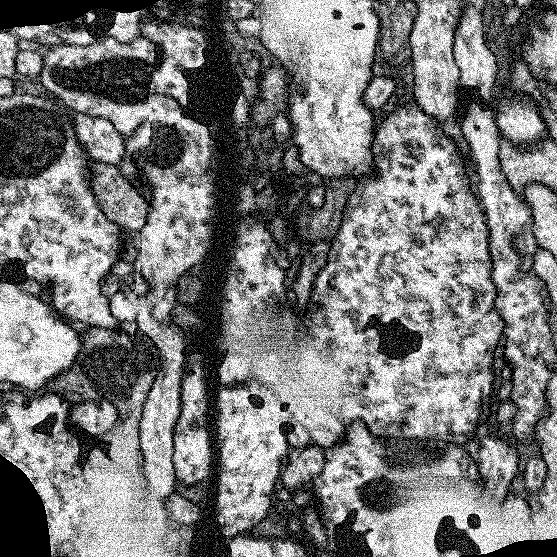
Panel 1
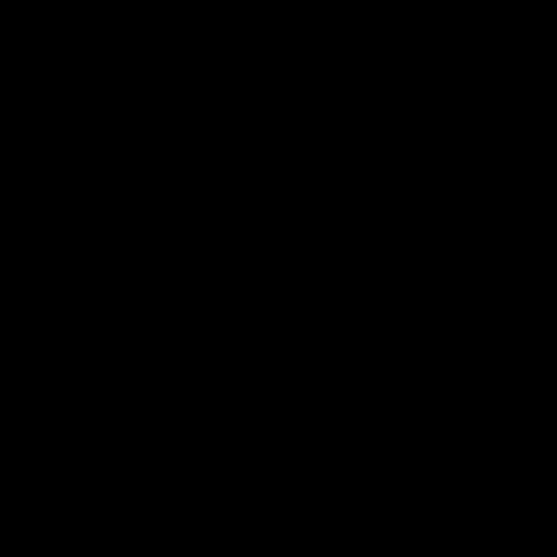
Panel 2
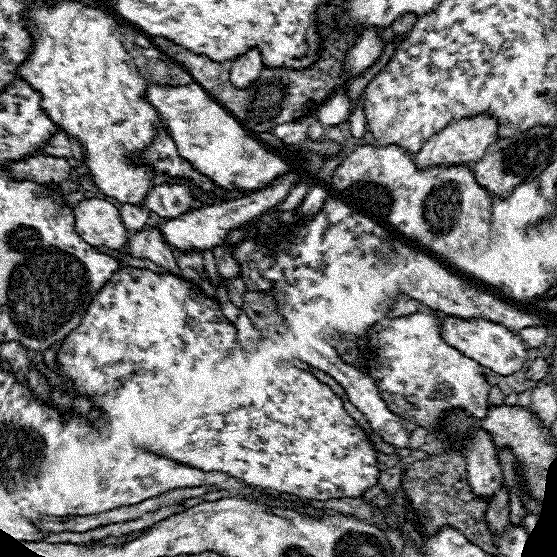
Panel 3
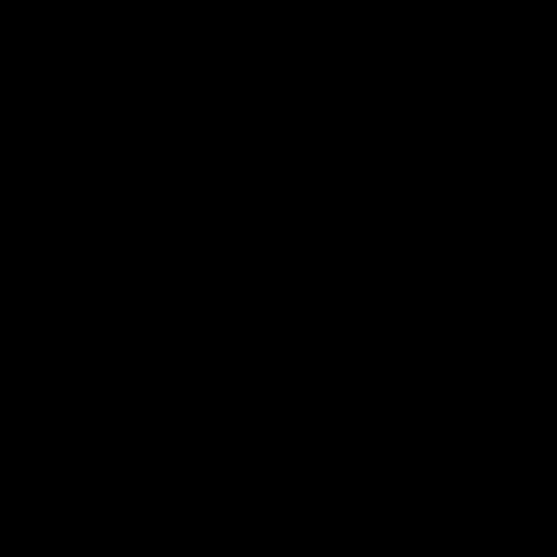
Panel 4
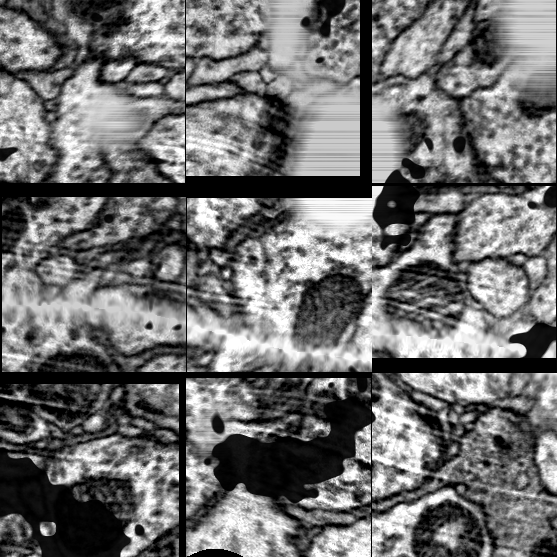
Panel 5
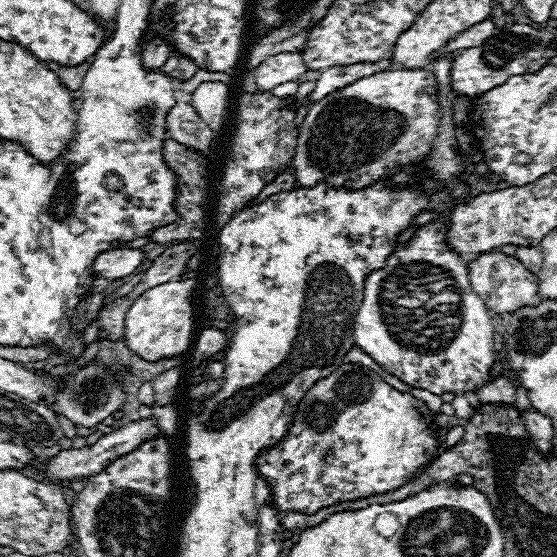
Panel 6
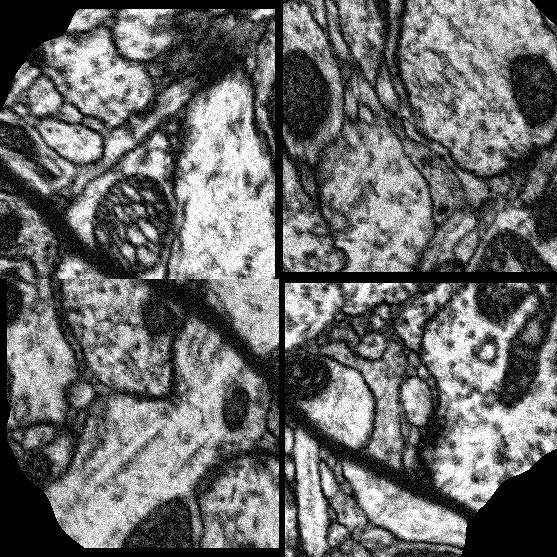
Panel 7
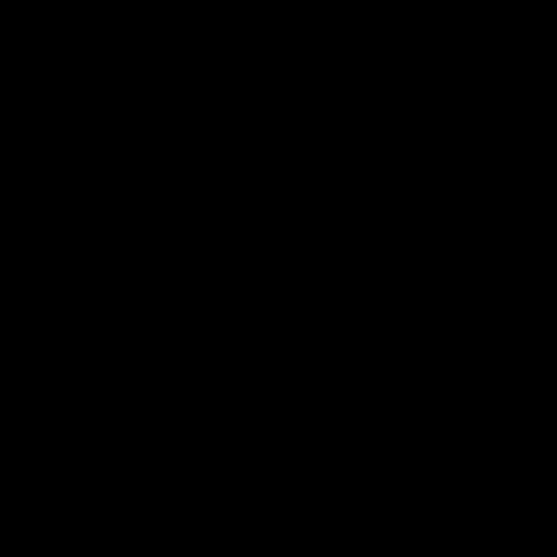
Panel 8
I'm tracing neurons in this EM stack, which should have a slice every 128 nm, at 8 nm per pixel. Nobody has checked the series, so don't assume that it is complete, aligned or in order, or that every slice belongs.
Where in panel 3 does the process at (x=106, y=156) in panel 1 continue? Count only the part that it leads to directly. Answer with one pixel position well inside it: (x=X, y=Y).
(x=501, y=167)

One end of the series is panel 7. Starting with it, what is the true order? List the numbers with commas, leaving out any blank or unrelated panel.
7, 6, 5, 3, 1

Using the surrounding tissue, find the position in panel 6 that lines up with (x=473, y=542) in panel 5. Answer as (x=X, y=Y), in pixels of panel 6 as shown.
(x=469, y=545)

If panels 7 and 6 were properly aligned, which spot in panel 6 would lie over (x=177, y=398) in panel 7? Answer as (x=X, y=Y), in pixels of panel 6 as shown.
(x=255, y=463)

